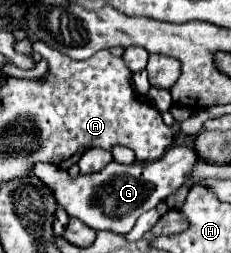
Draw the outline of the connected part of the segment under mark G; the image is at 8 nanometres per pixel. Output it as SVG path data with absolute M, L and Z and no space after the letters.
M174 147L174 149L168 149L158 161L152 161L152 163L122 165L122 163L110 161L102 171L90 173L90 175L80 173L78 177L72 177L68 171L60 169L54 163L38 163L34 165L34 175L52 191L58 205L64 207L70 217L80 219L90 229L94 229L94 221L106 221L104 229L116 233L122 229L118 223L120 219L132 221L132 227L134 227L136 219L142 213L154 209L160 201L164 201L170 193L174 193L174 189L182 185L182 181L186 179L194 163L196 163L194 151L186 147Z

